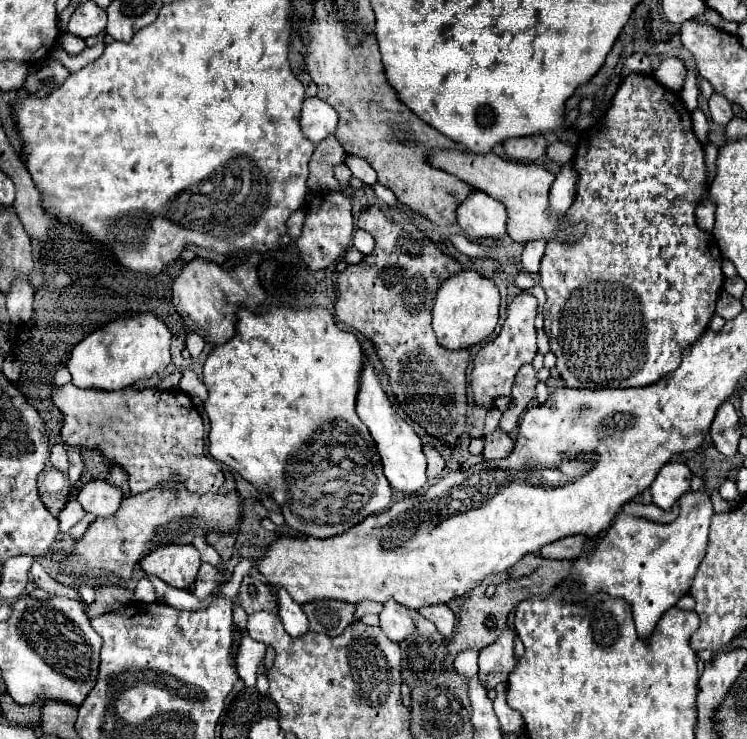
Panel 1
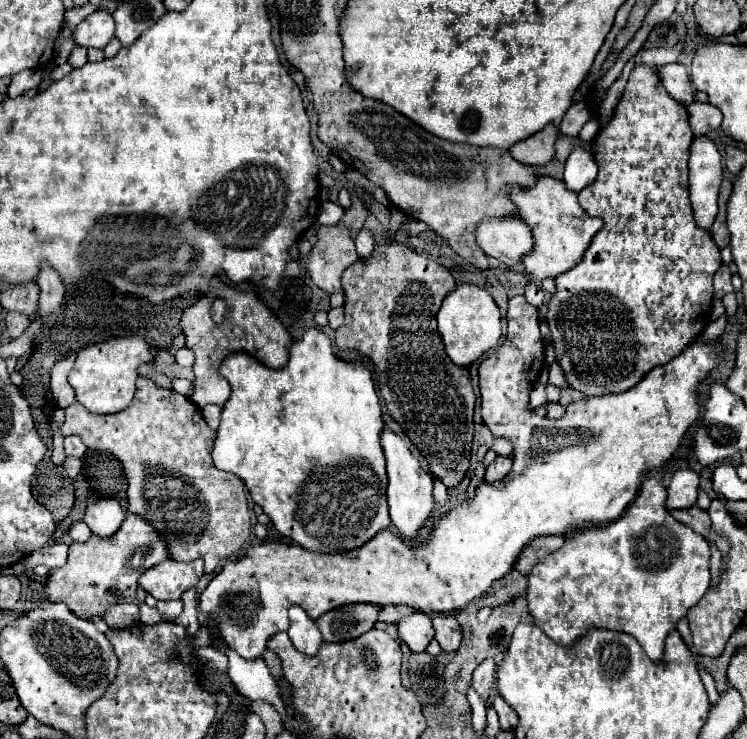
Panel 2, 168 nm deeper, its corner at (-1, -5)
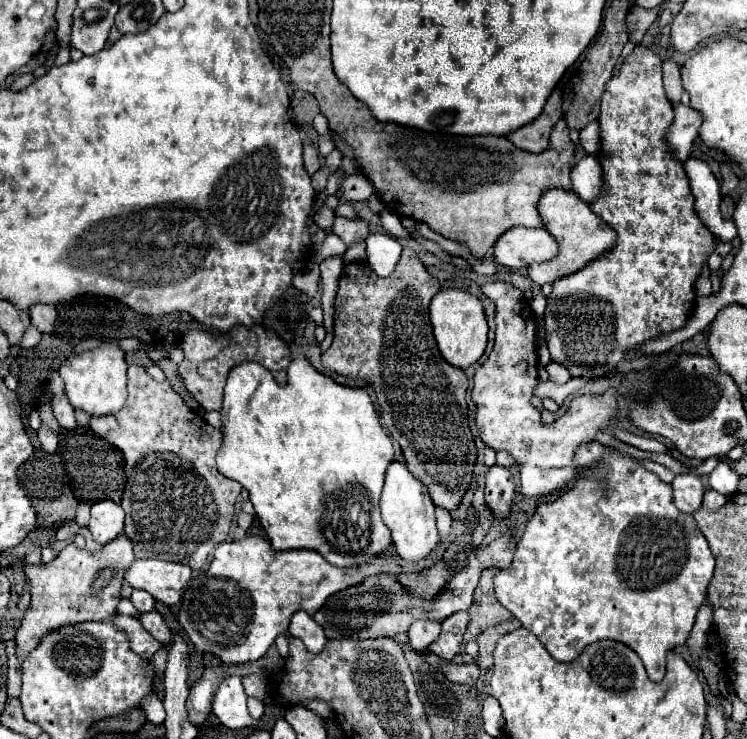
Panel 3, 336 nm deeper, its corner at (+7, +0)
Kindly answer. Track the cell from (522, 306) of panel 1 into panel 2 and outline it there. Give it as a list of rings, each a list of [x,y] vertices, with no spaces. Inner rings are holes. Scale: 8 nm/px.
[[[516,295],[514,298],[508,300],[508,334],[506,334],[506,340],[504,344],[494,352],[490,354],[478,368],[478,374],[480,374],[480,394],[482,394],[482,420],[484,424],[490,428],[492,434],[496,436],[506,436],[512,440],[514,444],[514,466],[510,470],[510,474],[500,480],[500,482],[494,482],[490,486],[494,486],[492,490],[496,492],[488,492],[488,490],[482,490],[482,486],[476,488],[476,494],[474,498],[466,498],[466,500],[460,500],[460,504],[456,508],[452,508],[448,514],[442,514],[440,518],[436,518],[434,522],[434,528],[430,532],[430,538],[424,542],[424,544],[418,544],[418,546],[412,546],[408,544],[404,538],[400,538],[398,534],[390,532],[388,528],[386,530],[380,530],[374,538],[370,538],[364,546],[360,548],[354,548],[354,550],[348,550],[348,552],[336,552],[336,554],[324,554],[324,552],[308,552],[304,550],[302,546],[298,544],[284,544],[284,542],[264,542],[260,546],[250,546],[246,556],[240,560],[240,562],[226,562],[226,566],[214,576],[214,580],[206,586],[206,590],[200,594],[200,610],[208,612],[208,618],[210,618],[210,624],[216,626],[216,632],[228,642],[228,646],[232,650],[236,650],[240,656],[244,656],[246,660],[254,660],[254,658],[260,658],[262,652],[266,650],[266,640],[280,632],[280,630],[288,630],[288,608],[292,604],[298,604],[304,608],[304,612],[310,616],[310,618],[318,618],[320,614],[332,610],[332,608],[338,608],[338,606],[344,606],[344,604],[378,604],[378,606],[386,606],[386,604],[406,604],[422,614],[434,614],[434,612],[458,612],[462,610],[468,602],[472,602],[474,598],[478,598],[480,594],[484,594],[496,580],[504,578],[508,572],[514,570],[514,564],[518,560],[518,556],[522,554],[522,550],[536,538],[542,538],[542,536],[568,536],[576,530],[582,530],[582,528],[596,528],[596,526],[606,526],[610,522],[614,522],[616,518],[622,516],[622,512],[628,508],[628,504],[636,498],[638,490],[640,490],[640,484],[646,480],[648,472],[650,470],[656,470],[656,468],[662,468],[670,458],[672,454],[676,452],[676,448],[680,446],[680,442],[684,440],[686,432],[690,430],[692,424],[696,424],[696,420],[700,418],[700,394],[698,394],[698,386],[700,382],[724,360],[724,346],[720,344],[720,340],[710,340],[710,342],[692,342],[690,346],[686,346],[686,350],[676,356],[672,362],[668,362],[668,366],[658,366],[656,370],[648,372],[644,382],[640,382],[640,386],[632,388],[632,390],[626,390],[622,394],[608,394],[608,396],[592,396],[592,398],[584,398],[580,402],[571,403],[566,407],[565,414],[558,420],[550,420],[550,418],[538,418],[532,414],[532,410],[528,408],[528,394],[530,394],[532,388],[537,383],[537,379],[546,366],[543,337],[540,330],[538,330],[538,309],[528,304],[524,295]]]

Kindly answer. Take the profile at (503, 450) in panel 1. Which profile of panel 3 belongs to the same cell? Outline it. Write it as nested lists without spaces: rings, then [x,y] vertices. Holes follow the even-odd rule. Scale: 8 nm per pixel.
[[[500,465],[490,467],[486,473],[484,499],[486,499],[486,505],[490,505],[494,517],[506,519],[510,515],[514,497],[516,497],[514,475]]]

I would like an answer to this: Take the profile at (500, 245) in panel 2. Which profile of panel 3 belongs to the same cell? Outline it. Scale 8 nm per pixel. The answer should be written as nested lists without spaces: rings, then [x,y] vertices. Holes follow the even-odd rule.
[[[510,229],[496,241],[496,263],[510,269],[526,269],[532,263],[544,263],[558,255],[558,243],[546,229]]]

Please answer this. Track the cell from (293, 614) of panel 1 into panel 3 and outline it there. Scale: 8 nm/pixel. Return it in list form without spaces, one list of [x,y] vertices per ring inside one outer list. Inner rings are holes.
[[[304,611],[292,615],[290,633],[292,633],[292,637],[302,639],[304,645],[308,647],[308,651],[312,651],[312,653],[320,653],[328,641],[328,637],[324,635],[324,629]]]

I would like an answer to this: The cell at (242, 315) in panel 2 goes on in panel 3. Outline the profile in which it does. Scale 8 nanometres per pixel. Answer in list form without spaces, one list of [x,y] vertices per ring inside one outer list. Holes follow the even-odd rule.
[[[262,325],[258,327],[234,327],[226,335],[210,335],[200,329],[192,329],[184,335],[184,341],[180,345],[184,349],[184,361],[180,363],[178,371],[184,379],[186,389],[194,395],[194,399],[206,409],[206,411],[220,411],[222,409],[222,391],[228,379],[228,373],[232,367],[244,363],[244,361],[254,361],[266,367],[280,385],[286,385],[286,369],[292,361],[290,349],[282,339],[272,329],[264,329]]]

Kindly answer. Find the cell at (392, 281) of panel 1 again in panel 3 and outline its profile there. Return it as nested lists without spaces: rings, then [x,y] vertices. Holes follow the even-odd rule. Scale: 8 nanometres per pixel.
[[[410,247],[402,251],[402,257],[390,277],[378,277],[368,265],[346,265],[334,303],[334,341],[322,355],[322,365],[344,377],[362,379],[374,389],[384,425],[402,447],[408,471],[428,487],[434,505],[444,507],[446,511],[456,511],[464,493],[472,485],[476,445],[468,427],[466,373],[442,359],[432,335],[428,305],[438,291],[438,279],[426,271],[418,253]]]

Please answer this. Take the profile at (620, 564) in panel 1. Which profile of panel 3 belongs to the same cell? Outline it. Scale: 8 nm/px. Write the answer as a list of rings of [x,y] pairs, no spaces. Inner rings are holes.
[[[606,447],[602,459],[596,465],[586,467],[570,491],[566,491],[564,495],[560,495],[554,501],[544,501],[536,507],[534,515],[526,523],[522,539],[518,541],[512,565],[508,569],[500,569],[496,573],[494,589],[496,589],[496,599],[520,621],[520,625],[524,629],[528,629],[530,633],[534,633],[540,639],[540,643],[546,647],[546,651],[556,661],[568,663],[568,661],[576,659],[582,653],[582,649],[588,647],[590,643],[602,641],[602,639],[612,639],[612,641],[624,643],[632,651],[636,651],[648,671],[648,677],[658,683],[666,673],[666,653],[680,647],[680,645],[686,645],[686,641],[688,641],[696,613],[702,607],[702,603],[706,601],[706,589],[708,589],[708,583],[712,581],[712,573],[714,573],[714,555],[708,547],[708,541],[704,539],[704,535],[696,527],[694,517],[684,515],[676,509],[674,499],[672,499],[672,487],[668,483],[664,483],[656,473],[642,467],[630,455],[626,455],[618,449]]]

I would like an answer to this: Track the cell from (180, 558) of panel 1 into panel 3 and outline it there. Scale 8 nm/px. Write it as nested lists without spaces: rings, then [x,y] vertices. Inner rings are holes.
[[[138,559],[126,569],[124,579],[130,587],[148,591],[156,601],[162,601],[164,605],[174,605],[180,601],[182,589],[188,583],[190,573],[192,569],[188,569],[188,565]]]

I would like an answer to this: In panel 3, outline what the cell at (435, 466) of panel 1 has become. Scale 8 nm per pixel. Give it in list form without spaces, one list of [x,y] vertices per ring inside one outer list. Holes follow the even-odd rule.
[[[436,507],[436,521],[438,521],[438,533],[440,533],[442,541],[446,541],[450,531],[452,531],[452,517],[450,517],[450,513],[446,509]]]

